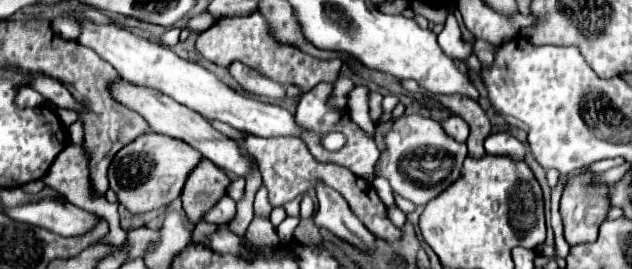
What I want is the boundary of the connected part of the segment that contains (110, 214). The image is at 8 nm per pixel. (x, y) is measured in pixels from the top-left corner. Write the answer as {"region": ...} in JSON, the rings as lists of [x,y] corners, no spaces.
{"region":[[[69,144],[69,146],[59,154],[59,158],[53,162],[53,166],[51,166],[47,178],[43,178],[43,182],[45,182],[45,186],[49,186],[49,188],[61,192],[73,205],[80,208],[83,207],[87,212],[93,212],[93,214],[97,214],[97,216],[101,216],[101,218],[105,218],[105,220],[109,222],[109,234],[107,234],[101,242],[121,244],[121,242],[127,238],[127,234],[123,232],[123,228],[121,228],[121,224],[119,224],[117,204],[111,204],[111,202],[107,202],[105,196],[95,194],[95,190],[93,190],[93,186],[91,186],[91,178],[89,178],[89,162],[91,162],[91,156],[89,156],[87,150],[83,148],[83,144]]]}

